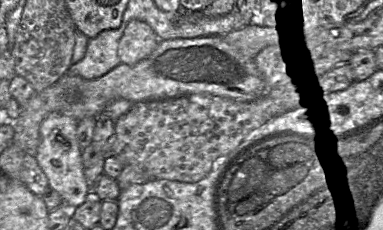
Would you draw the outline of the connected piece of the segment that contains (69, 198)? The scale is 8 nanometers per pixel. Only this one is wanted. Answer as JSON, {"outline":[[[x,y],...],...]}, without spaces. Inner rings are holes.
{"outline":[[[53,112],[40,125],[40,143],[34,156],[48,178],[50,188],[57,191],[63,203],[76,208],[86,201],[91,186],[85,178],[82,151],[77,138],[78,120]]]}

